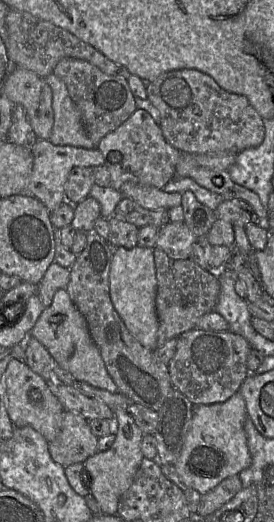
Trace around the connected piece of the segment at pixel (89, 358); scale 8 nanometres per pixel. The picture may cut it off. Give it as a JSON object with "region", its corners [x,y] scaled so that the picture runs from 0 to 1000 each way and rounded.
{"region":[[[241,554],[204,557],[190,580],[150,600],[109,642],[161,661],[197,692],[274,726],[405,753],[431,751],[427,738],[398,718],[365,672],[328,642],[310,607]]]}

